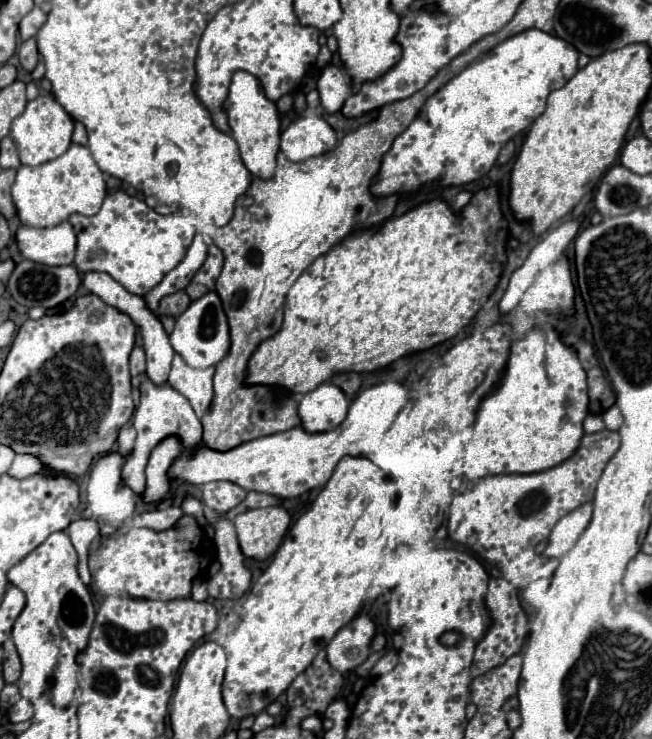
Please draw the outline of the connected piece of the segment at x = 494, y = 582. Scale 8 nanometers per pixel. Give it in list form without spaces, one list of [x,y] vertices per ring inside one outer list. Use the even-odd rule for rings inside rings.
[[[501,577],[501,579],[491,579],[489,581],[489,591],[487,591],[487,597],[485,597],[485,605],[489,609],[489,615],[491,615],[493,623],[491,623],[487,635],[475,647],[475,659],[473,659],[473,665],[471,665],[471,675],[473,677],[479,677],[479,675],[491,671],[493,667],[503,665],[511,655],[521,653],[525,637],[527,637],[527,629],[529,629],[529,619],[527,619],[527,613],[521,607],[519,591],[507,579]]]

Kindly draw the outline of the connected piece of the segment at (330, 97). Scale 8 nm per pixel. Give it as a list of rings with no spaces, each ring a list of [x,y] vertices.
[[[325,65],[319,73],[317,91],[321,95],[321,105],[327,113],[337,113],[345,99],[351,95],[349,75],[345,69],[337,65]]]

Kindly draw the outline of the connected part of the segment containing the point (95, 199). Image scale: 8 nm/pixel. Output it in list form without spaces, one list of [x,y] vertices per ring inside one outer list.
[[[71,145],[61,157],[37,167],[21,165],[17,179],[11,187],[17,217],[25,227],[55,227],[67,221],[73,213],[95,215],[107,193],[103,173],[99,171],[93,155],[83,145]]]

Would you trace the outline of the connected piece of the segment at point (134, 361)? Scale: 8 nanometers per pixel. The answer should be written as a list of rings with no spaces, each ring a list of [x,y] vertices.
[[[135,347],[129,357],[129,371],[133,377],[141,377],[145,373],[145,353],[143,347]]]

